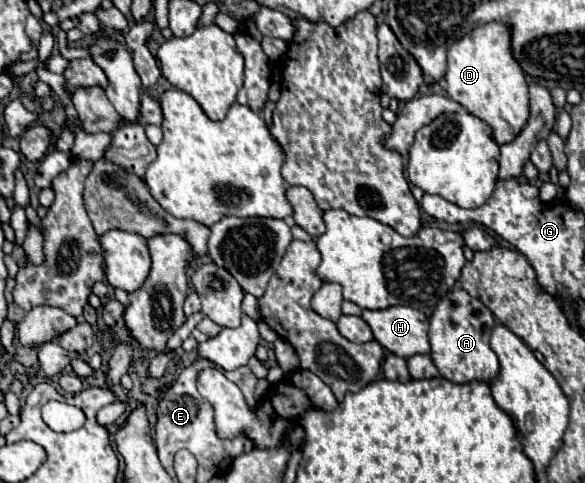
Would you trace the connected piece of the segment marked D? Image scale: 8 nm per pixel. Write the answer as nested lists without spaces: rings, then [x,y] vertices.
[[[489,22],[449,46],[447,54],[447,94],[469,114],[483,120],[493,130],[497,144],[513,142],[529,118],[527,80],[511,54],[511,32],[505,24]]]

